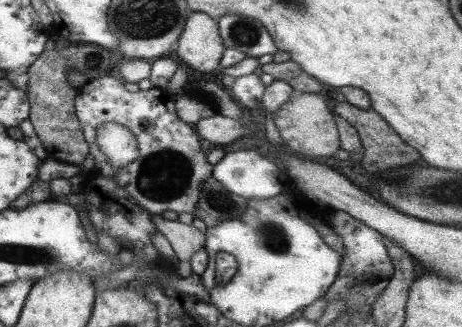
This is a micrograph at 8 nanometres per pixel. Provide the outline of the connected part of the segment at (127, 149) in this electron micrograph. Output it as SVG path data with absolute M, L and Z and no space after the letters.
M107 122L96 129L96 144L106 155L110 167L123 167L137 155L136 141L127 128Z

